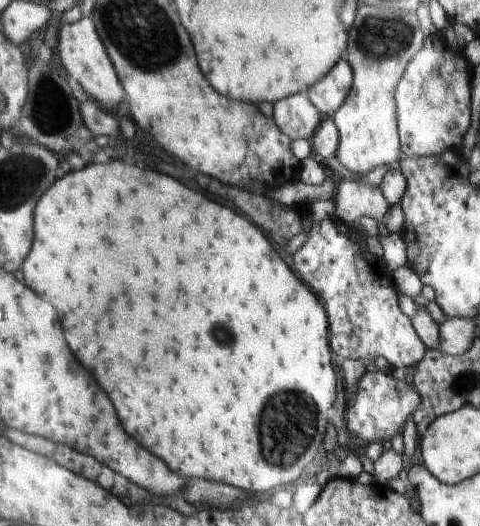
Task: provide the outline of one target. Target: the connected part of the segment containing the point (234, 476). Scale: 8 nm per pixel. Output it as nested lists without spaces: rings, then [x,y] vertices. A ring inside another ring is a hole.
[[[110,161],[106,165],[96,163],[82,171],[68,172],[66,177],[60,177],[56,183],[50,185],[49,190],[38,199],[34,207],[34,243],[24,261],[24,267],[21,268],[24,271],[24,281],[26,285],[30,285],[30,289],[34,289],[34,293],[38,293],[38,297],[46,297],[46,301],[50,301],[50,305],[54,305],[54,309],[58,311],[64,311],[66,305],[78,305],[78,313],[66,309],[64,325],[70,329],[66,339],[70,341],[70,349],[78,353],[78,361],[82,361],[82,365],[86,367],[88,367],[88,347],[82,345],[86,345],[88,341],[82,343],[82,339],[78,339],[78,329],[80,335],[90,335],[90,343],[98,347],[98,349],[90,347],[90,351],[100,351],[100,361],[92,359],[90,367],[94,371],[94,377],[98,377],[102,389],[110,393],[110,401],[118,405],[118,413],[122,413],[122,421],[126,421],[126,433],[136,439],[137,445],[152,451],[156,457],[160,457],[168,467],[171,467],[174,473],[186,479],[200,477],[208,481],[222,481],[252,491],[252,495],[296,485],[302,471],[308,469],[310,461],[316,457],[322,445],[326,425],[329,423],[328,410],[336,401],[338,389],[336,373],[331,363],[327,316],[321,303],[318,303],[316,295],[288,269],[288,265],[278,257],[276,251],[272,253],[272,245],[266,243],[268,239],[262,235],[262,231],[256,225],[246,221],[232,209],[208,201],[204,195],[196,191],[190,191],[188,187],[184,187],[182,183],[178,183],[176,179],[164,173],[142,171],[138,167],[130,167],[120,161]],[[108,239],[114,241],[114,249],[102,247],[104,243],[108,243]],[[234,249],[240,253],[232,255]],[[206,281],[210,283],[208,289],[204,287]]]

